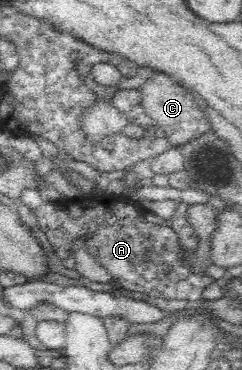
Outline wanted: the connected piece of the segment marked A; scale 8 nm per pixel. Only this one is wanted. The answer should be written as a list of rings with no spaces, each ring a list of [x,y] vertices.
[[[33,187],[22,190],[19,198],[35,214],[41,230],[47,235],[51,246],[53,246],[56,255],[60,259],[69,257],[69,246],[75,238],[86,236],[87,250],[91,253],[95,262],[100,264],[111,275],[111,278],[118,280],[122,288],[133,290],[133,292],[141,292],[144,295],[153,296],[155,299],[193,302],[202,300],[201,293],[203,290],[217,280],[206,272],[192,270],[190,264],[194,259],[196,250],[188,252],[183,249],[181,243],[179,243],[177,233],[169,225],[158,225],[145,221],[143,214],[146,213],[146,210],[137,206],[137,203],[131,202],[131,199],[126,200],[124,195],[93,193],[89,197],[71,202],[62,199],[61,201],[47,201],[41,199],[39,190]]]

